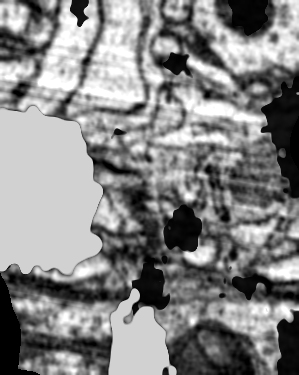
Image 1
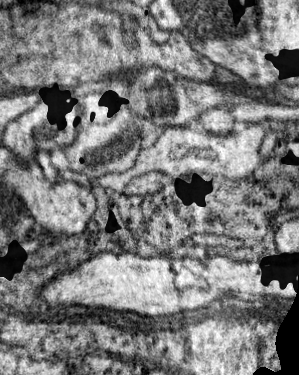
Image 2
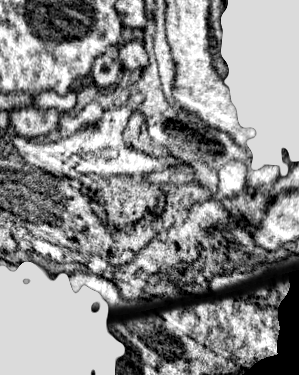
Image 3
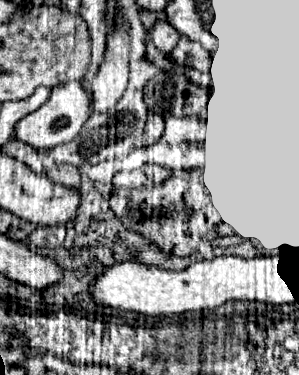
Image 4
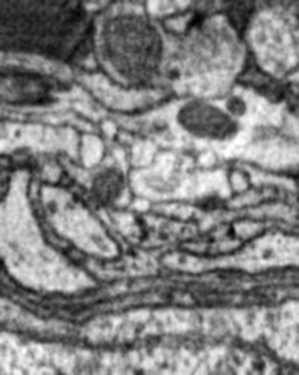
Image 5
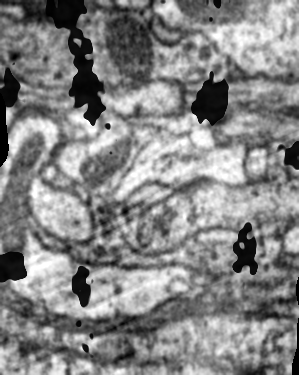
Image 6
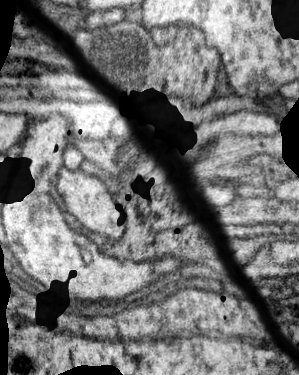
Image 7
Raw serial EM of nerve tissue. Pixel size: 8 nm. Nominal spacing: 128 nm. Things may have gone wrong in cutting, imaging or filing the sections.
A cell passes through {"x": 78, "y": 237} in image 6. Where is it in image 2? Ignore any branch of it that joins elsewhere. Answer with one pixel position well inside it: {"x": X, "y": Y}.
{"x": 68, "y": 206}

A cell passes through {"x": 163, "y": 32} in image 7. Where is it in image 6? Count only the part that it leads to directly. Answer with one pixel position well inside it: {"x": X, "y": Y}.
{"x": 170, "y": 37}

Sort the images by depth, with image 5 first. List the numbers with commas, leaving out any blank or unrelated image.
5, 7, 6, 2, 4, 3, 1

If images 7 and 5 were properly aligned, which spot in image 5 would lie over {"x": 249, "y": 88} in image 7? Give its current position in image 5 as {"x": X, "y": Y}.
{"x": 267, "y": 74}

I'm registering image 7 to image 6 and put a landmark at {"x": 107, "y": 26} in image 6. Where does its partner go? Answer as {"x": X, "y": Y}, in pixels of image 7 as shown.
{"x": 98, "y": 44}

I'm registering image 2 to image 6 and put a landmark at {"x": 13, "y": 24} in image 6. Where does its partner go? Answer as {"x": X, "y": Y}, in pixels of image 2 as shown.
{"x": 12, "y": 31}

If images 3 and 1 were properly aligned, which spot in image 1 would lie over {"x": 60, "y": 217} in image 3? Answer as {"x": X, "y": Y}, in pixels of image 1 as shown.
{"x": 237, "y": 201}

